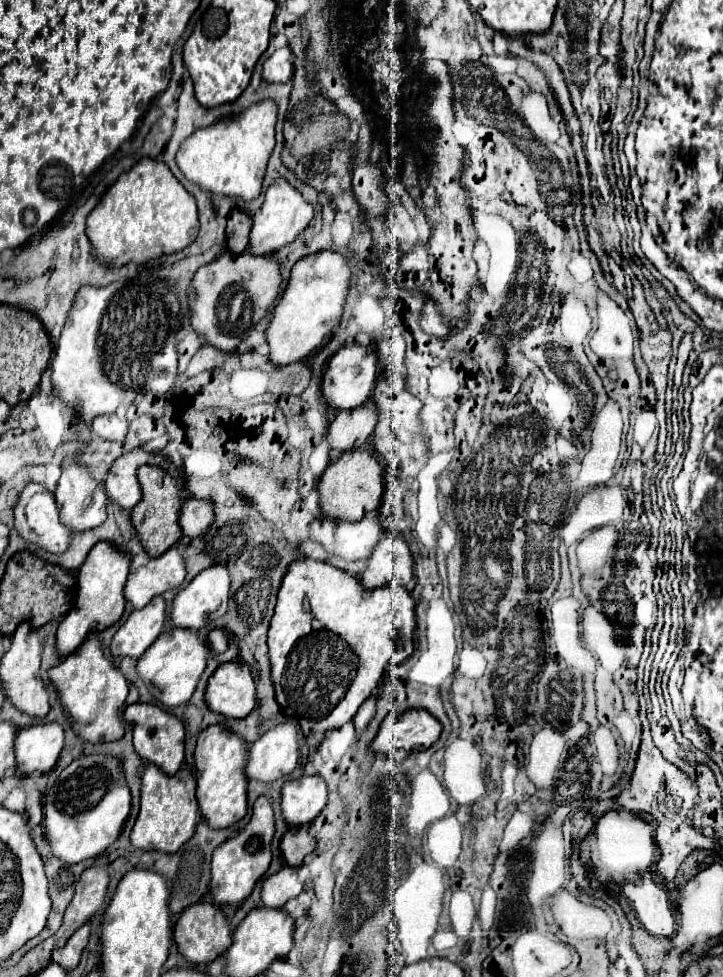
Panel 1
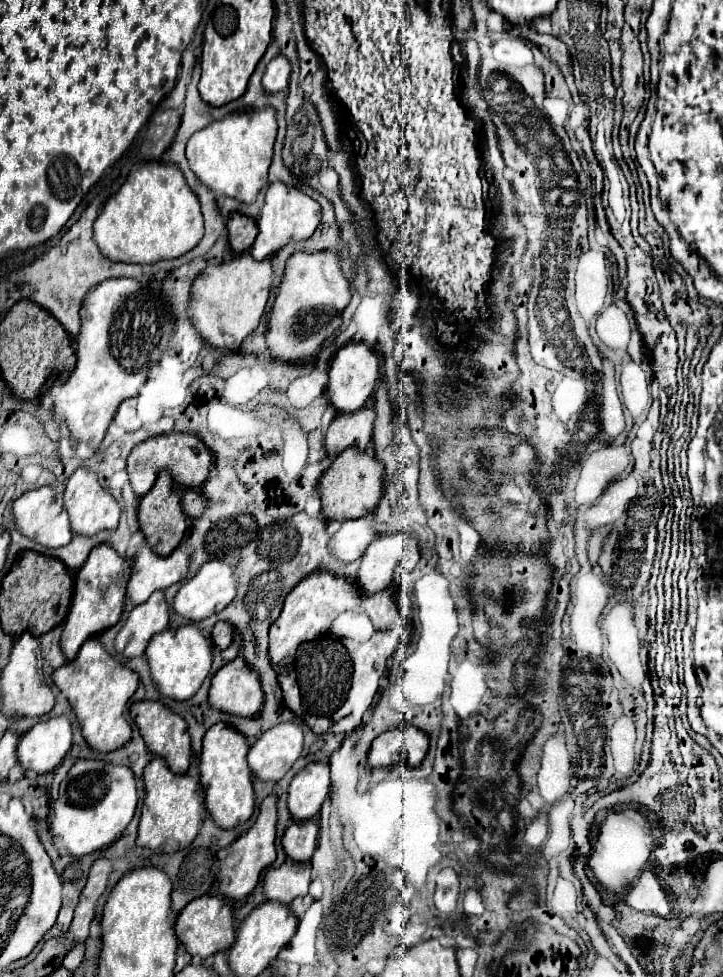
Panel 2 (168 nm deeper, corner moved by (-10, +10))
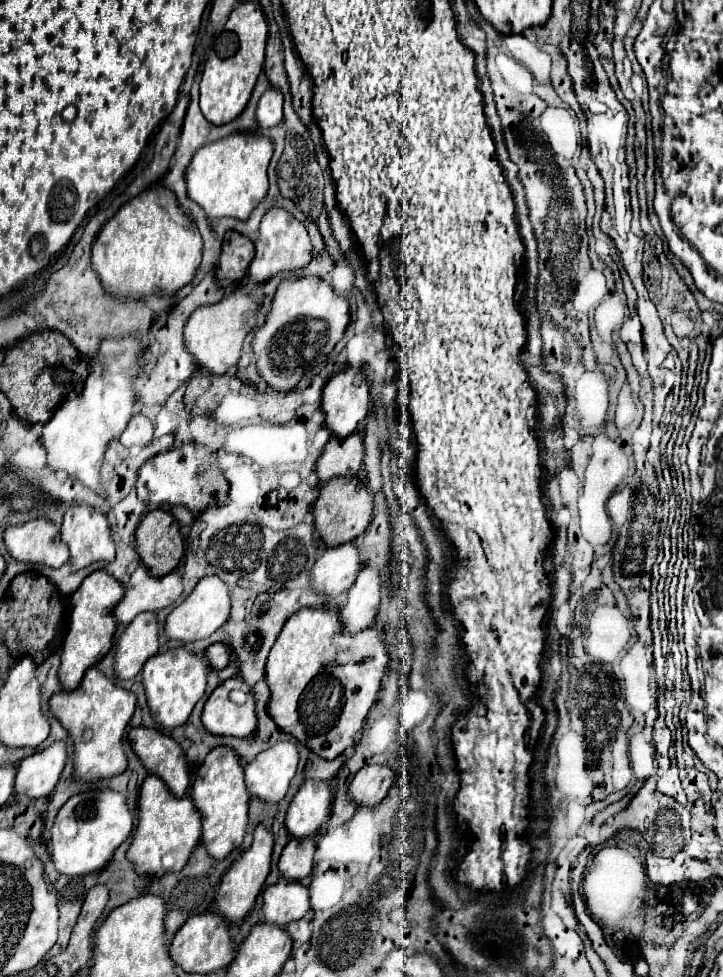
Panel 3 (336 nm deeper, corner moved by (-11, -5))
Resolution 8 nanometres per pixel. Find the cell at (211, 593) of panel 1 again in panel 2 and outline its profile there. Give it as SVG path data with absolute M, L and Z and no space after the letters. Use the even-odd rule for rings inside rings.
M211 560L179 588L173 610L191 622L199 622L223 610L235 594L237 582L233 568L223 560Z

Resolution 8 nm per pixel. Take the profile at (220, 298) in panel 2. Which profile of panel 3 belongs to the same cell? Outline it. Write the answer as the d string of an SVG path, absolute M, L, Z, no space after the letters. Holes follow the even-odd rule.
M242 287L230 291L222 297L220 303L200 307L192 313L184 327L184 345L196 359L196 363L212 375L224 375L228 367L236 365L242 355L244 337L256 327L256 301L242 291Z

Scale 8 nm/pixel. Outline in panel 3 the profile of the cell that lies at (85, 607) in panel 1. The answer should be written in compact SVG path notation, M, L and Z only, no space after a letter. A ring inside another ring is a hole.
M94 571L84 581L82 587L68 601L68 633L62 647L62 665L58 679L64 691L74 691L80 685L84 673L98 665L100 659L110 651L112 637L116 631L116 621L112 619L114 605L122 599L124 587L116 583L106 571Z

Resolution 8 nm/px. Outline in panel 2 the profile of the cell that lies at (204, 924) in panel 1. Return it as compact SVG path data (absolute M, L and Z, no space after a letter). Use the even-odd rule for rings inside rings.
M201 896L201 898L191 900L177 918L175 934L191 956L207 958L211 954L231 948L231 944L235 942L235 924L233 924L233 912L231 912L229 902L217 896Z

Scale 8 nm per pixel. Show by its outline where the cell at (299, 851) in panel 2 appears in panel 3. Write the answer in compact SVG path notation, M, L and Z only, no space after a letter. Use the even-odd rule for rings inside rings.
M310 837L290 839L282 849L282 855L278 861L280 873L290 881L302 881L312 873L314 851L316 851L316 843Z

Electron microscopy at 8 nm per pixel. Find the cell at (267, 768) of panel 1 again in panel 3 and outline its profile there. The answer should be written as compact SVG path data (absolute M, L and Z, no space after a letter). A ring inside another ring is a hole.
M280 741L246 765L246 789L260 801L278 803L286 797L296 767L296 745L292 741Z

